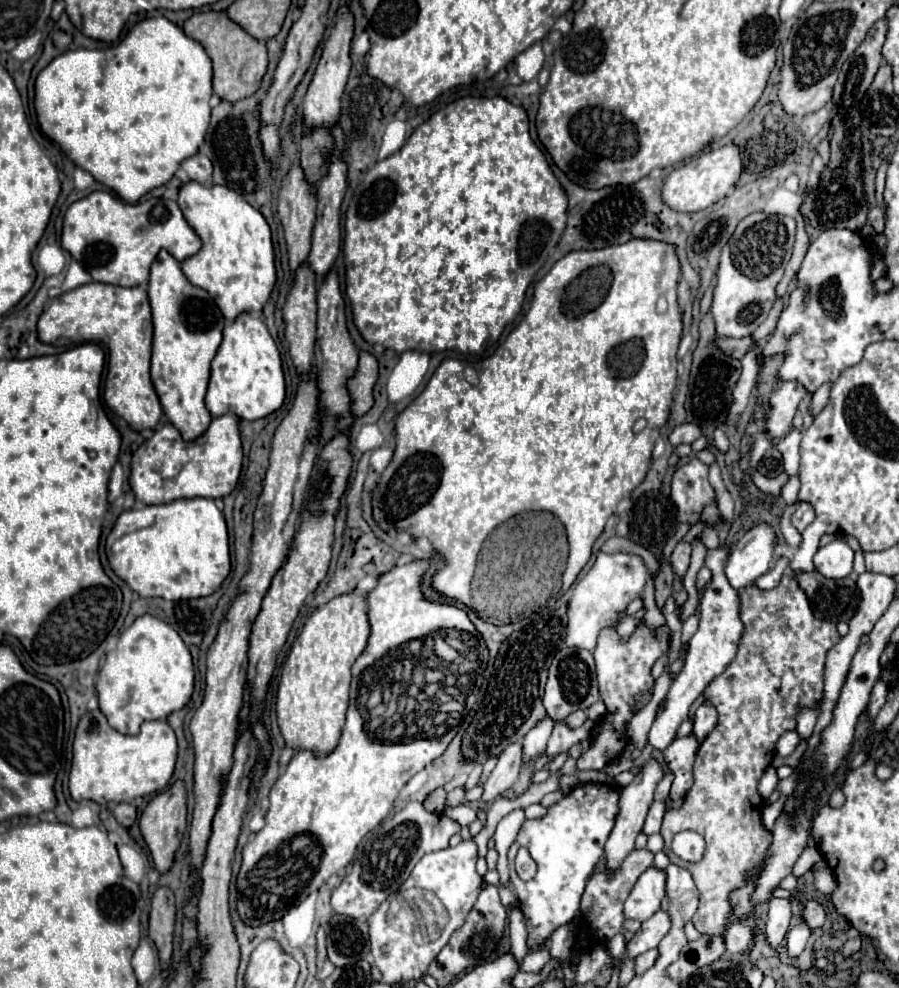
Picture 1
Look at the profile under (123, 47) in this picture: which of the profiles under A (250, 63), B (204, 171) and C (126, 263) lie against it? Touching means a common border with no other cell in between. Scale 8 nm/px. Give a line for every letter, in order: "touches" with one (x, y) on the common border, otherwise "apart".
A: touches (207, 55)
B: touches (188, 157)
C: touches (122, 199)

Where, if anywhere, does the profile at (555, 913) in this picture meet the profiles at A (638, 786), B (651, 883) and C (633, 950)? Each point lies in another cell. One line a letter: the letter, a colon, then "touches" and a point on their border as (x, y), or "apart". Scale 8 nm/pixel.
A: touches (613, 824)
B: apart
C: apart

